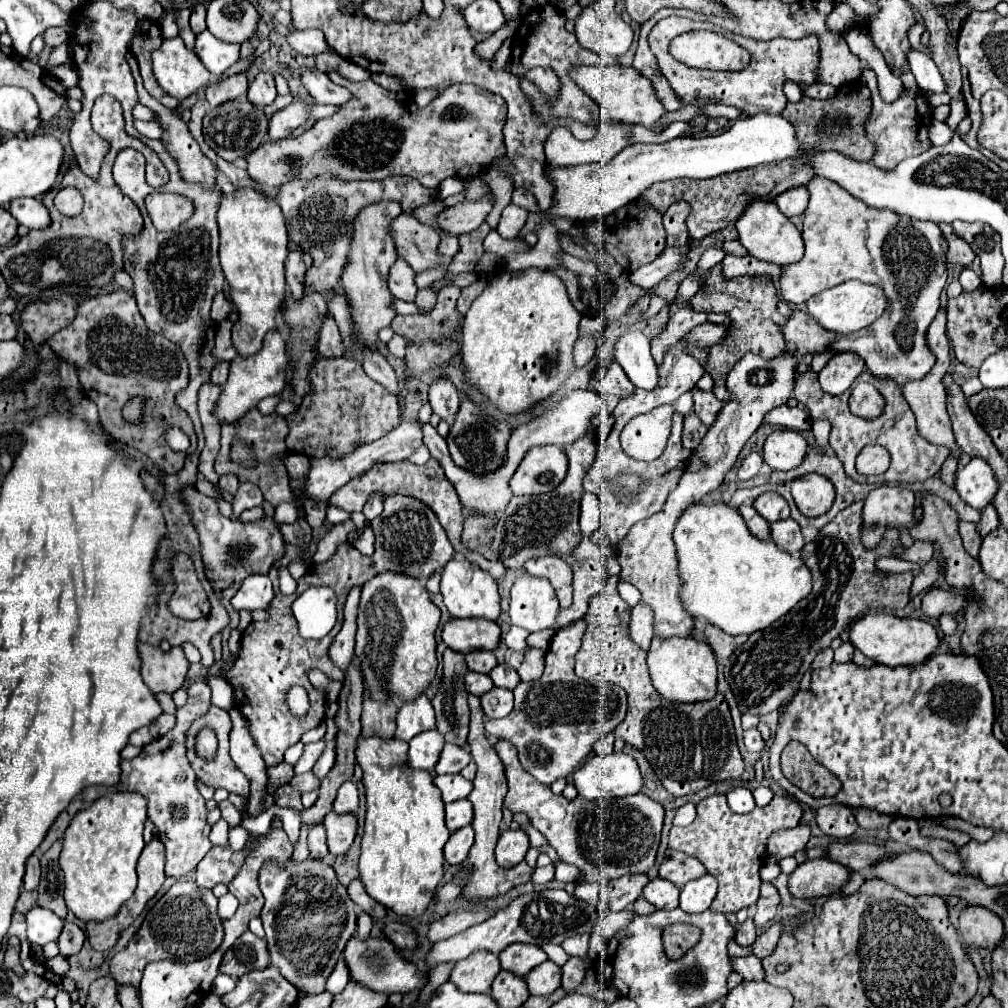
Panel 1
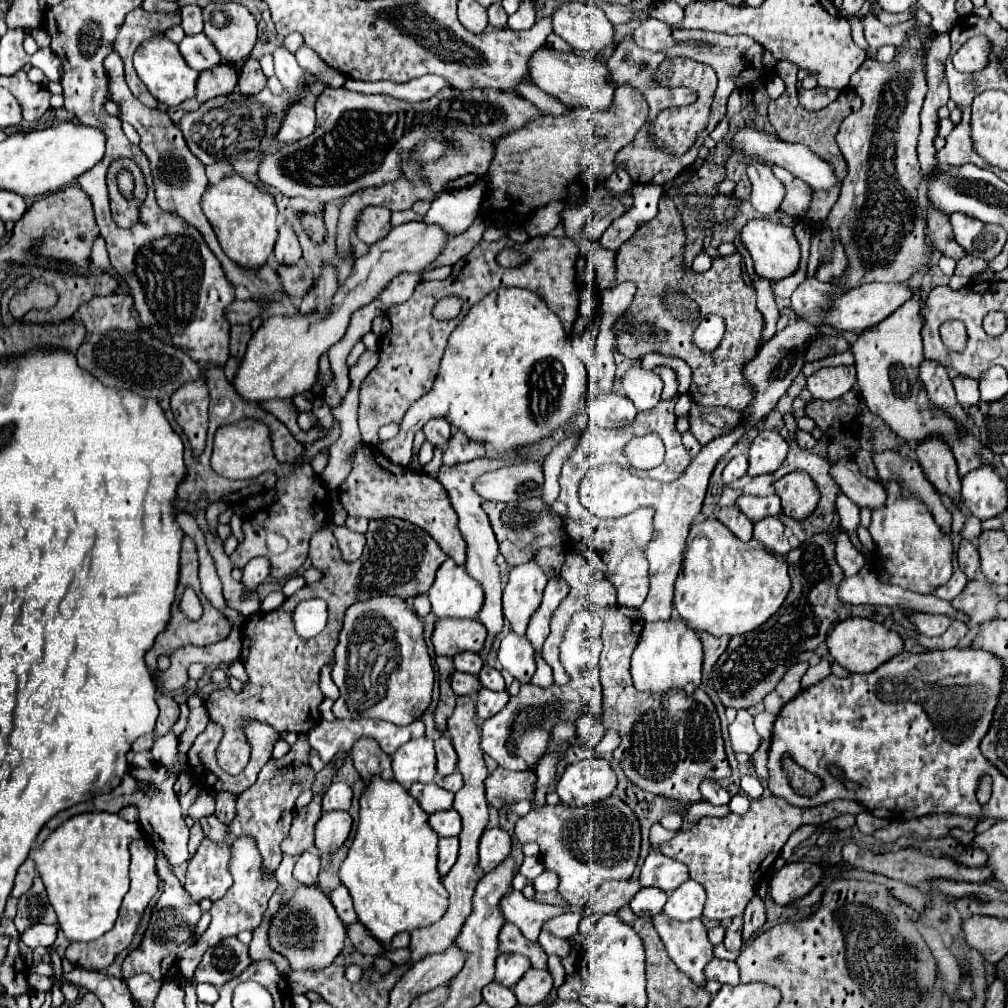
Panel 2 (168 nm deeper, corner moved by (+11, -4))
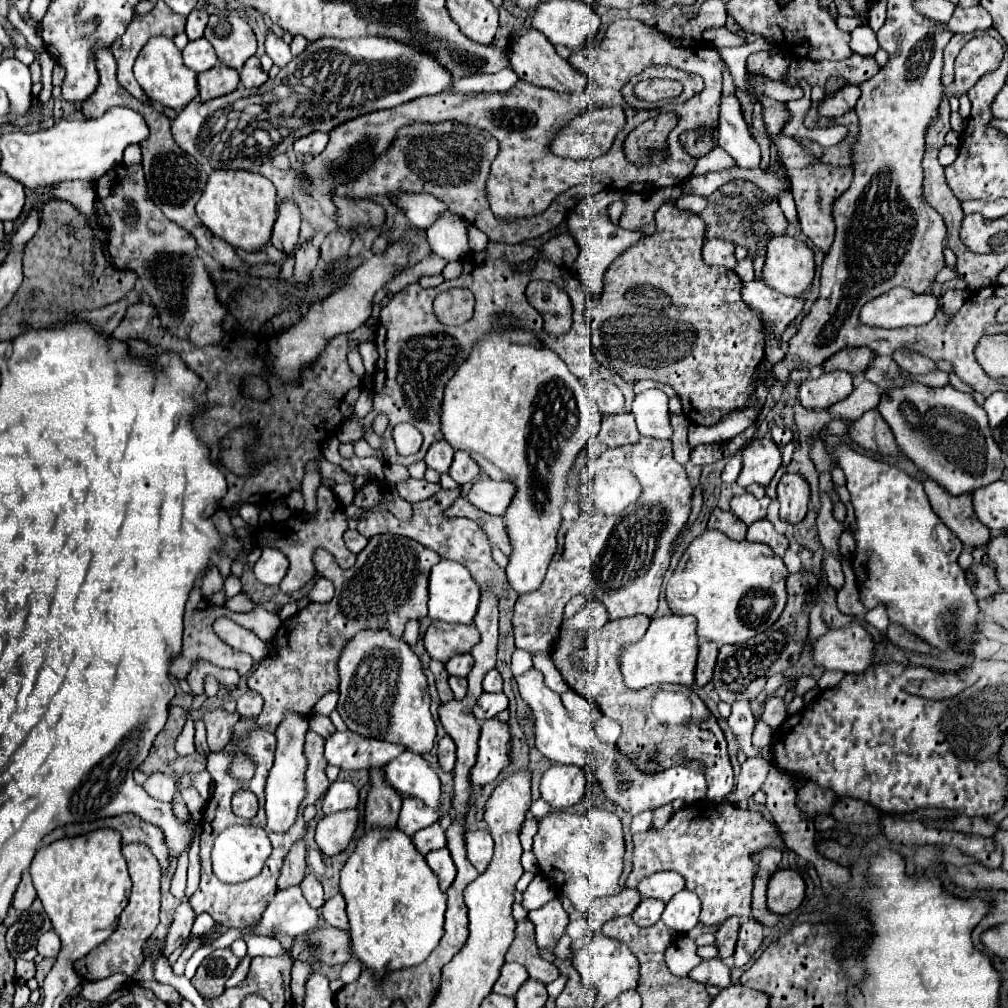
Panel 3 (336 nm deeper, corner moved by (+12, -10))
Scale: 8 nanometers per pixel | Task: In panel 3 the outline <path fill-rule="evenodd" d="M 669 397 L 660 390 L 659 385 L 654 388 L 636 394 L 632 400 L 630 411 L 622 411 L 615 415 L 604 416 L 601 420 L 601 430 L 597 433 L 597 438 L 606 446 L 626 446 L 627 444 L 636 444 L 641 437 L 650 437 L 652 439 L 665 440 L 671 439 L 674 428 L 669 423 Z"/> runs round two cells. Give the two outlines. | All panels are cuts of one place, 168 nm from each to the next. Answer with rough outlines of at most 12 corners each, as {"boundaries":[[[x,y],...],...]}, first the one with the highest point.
{"boundaries":[[[659,385],[633,397],[641,437],[671,439],[669,399]],[[632,412],[604,416],[597,438],[606,446],[641,438]]]}

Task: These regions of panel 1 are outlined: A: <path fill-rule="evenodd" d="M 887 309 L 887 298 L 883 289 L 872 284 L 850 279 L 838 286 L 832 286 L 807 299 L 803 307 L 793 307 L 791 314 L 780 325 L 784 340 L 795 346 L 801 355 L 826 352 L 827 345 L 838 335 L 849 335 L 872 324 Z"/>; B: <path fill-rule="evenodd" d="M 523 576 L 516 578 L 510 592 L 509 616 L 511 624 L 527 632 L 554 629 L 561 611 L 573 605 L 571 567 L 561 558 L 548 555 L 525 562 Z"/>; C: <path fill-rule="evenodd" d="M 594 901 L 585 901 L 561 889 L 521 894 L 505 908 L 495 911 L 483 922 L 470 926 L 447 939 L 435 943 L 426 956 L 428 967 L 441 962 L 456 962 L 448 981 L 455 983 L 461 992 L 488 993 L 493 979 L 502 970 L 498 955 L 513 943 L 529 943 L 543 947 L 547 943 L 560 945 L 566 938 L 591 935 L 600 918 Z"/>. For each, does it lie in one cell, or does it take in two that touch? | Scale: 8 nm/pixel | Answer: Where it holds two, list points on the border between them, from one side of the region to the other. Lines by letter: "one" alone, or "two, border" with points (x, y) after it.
A: two, border (804, 307), (819, 325), (837, 335)
B: two, border (525, 572), (544, 577), (554, 589), (558, 604), (563, 609)
C: two, border (497, 955), (488, 949), (481, 948), (476, 949), (456, 962)

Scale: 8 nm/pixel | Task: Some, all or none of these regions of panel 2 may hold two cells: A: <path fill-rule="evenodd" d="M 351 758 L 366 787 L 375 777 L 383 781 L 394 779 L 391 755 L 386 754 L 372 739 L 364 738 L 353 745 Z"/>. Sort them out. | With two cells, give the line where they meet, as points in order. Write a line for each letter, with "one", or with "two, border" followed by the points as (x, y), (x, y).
A: one

